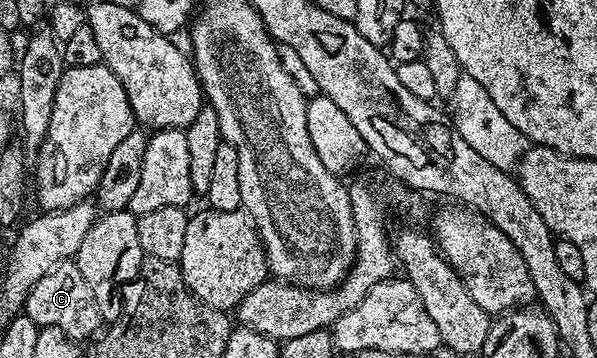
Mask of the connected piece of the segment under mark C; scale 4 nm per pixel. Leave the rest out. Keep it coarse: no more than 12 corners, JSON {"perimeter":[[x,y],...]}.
{"perimeter":[[74,260],[36,280],[24,313],[75,340],[104,326]]}

